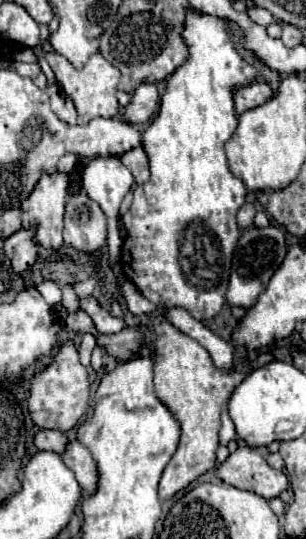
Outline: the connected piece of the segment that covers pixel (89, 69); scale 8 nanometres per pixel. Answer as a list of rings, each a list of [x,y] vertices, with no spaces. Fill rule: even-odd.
[[[48,51],[46,53],[46,61],[50,63],[52,71],[56,73],[56,79],[58,79],[58,85],[60,89],[66,93],[66,97],[70,97],[76,105],[76,111],[78,111],[78,123],[84,125],[86,121],[94,119],[94,117],[114,117],[118,115],[118,99],[116,99],[116,85],[120,81],[120,71],[108,63],[102,53],[94,53],[82,69],[74,69],[72,63],[62,57],[60,53],[56,51]]]

